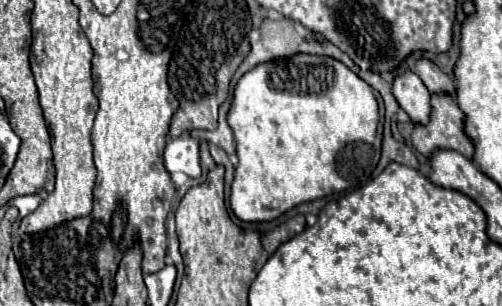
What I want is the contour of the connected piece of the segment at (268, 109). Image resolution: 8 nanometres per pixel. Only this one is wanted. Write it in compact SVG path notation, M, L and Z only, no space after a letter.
M298 54L246 72L234 88L228 124L234 132L240 160L234 172L230 206L244 222L270 222L302 202L364 186L380 160L376 92L342 62L328 56Z

